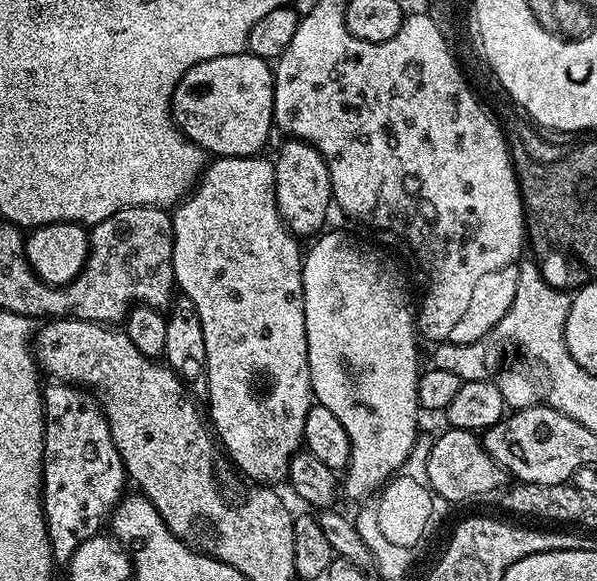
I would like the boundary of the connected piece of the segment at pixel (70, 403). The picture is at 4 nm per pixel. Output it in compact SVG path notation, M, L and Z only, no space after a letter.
M48 381L43 384L44 397L44 464L40 482L40 504L44 510L46 533L50 541L53 560L66 565L74 557L74 549L90 537L101 534L112 518L120 500L126 494L124 462L112 440L110 425L103 406L93 392L71 383Z

